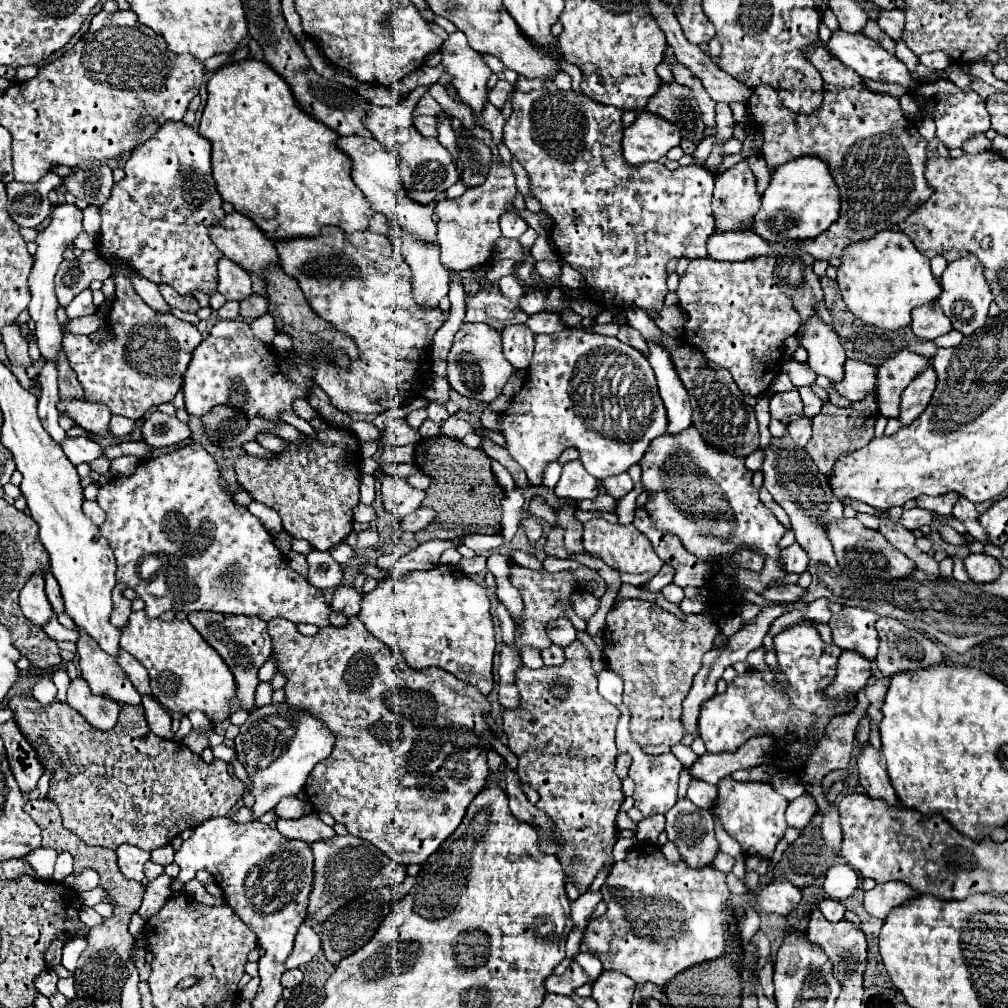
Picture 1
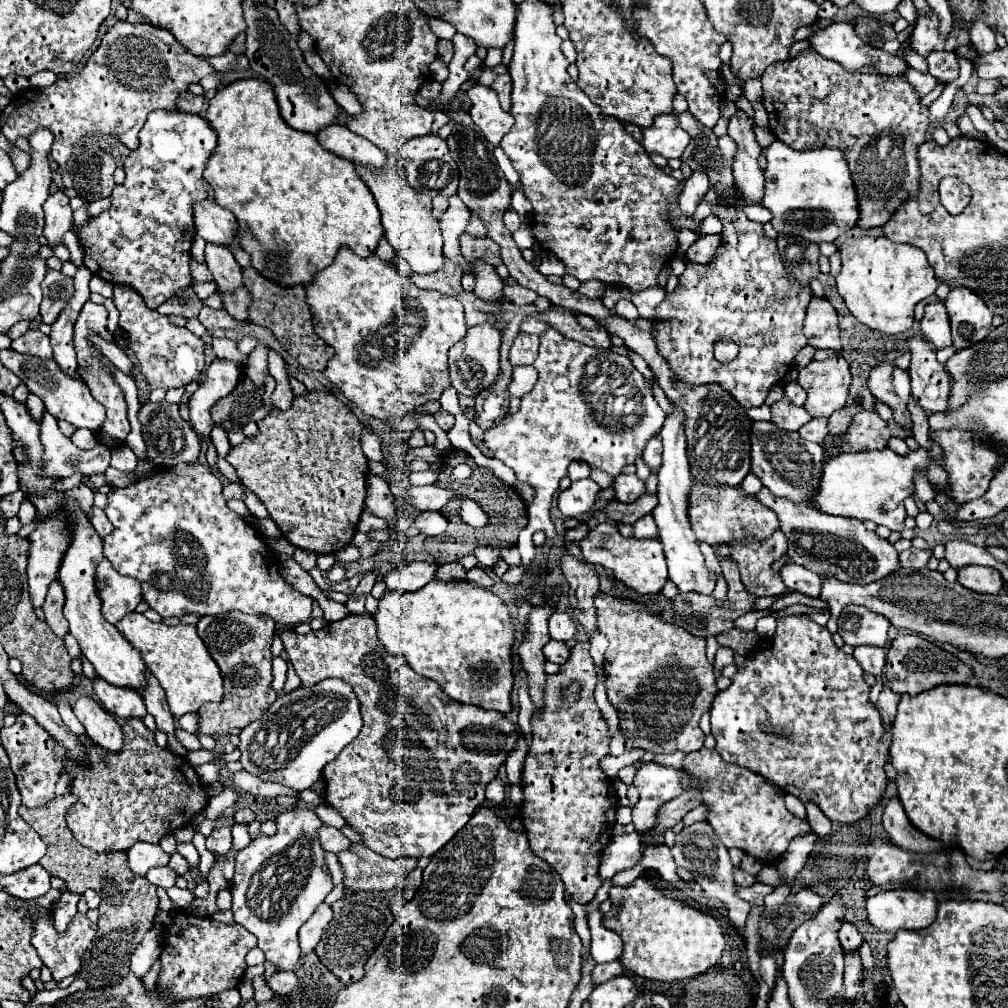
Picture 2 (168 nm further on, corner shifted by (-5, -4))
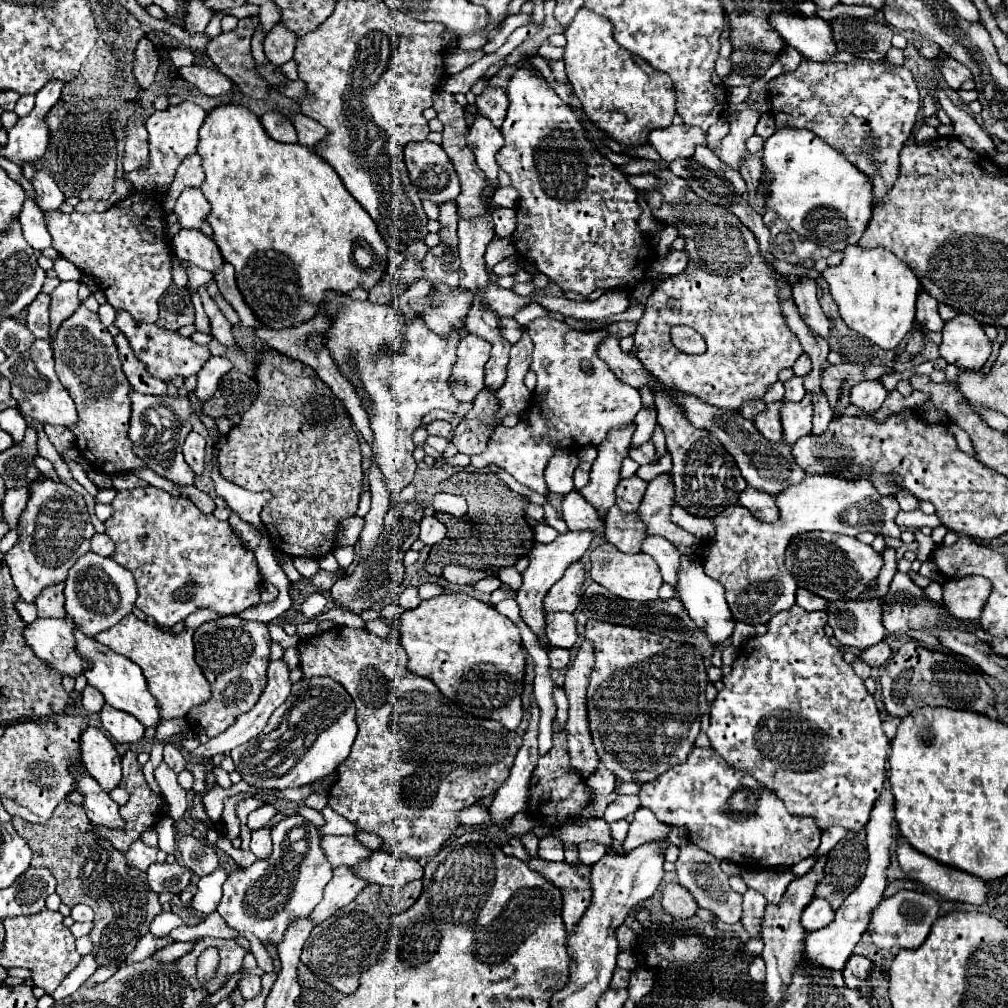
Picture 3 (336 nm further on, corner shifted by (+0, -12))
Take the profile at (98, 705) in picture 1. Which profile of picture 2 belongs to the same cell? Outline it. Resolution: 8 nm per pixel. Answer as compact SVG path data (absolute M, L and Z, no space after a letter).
M87 696L79 698L73 706L75 716L85 726L87 736L93 744L109 750L109 752L121 752L123 748L123 732L119 722L113 714L99 708L99 704Z

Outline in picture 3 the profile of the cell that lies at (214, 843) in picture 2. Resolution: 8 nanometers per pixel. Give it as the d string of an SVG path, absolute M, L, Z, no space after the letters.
M180 836L178 838L178 850L182 854L182 864L196 872L198 876L206 876L214 872L220 864L220 858L210 844L202 844L192 836Z

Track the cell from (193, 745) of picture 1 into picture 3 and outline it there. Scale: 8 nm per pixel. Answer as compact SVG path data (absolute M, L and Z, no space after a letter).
M222 616L196 628L196 662L202 668L204 676L210 680L212 698L186 714L186 720L194 734L206 734L210 738L218 736L230 724L234 724L238 714L254 708L266 688L270 644L272 640L268 634L268 624L250 622L240 616Z

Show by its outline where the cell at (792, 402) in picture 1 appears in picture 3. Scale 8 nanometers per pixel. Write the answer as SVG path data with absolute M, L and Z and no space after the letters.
M794 376L792 380L784 382L784 388L786 388L784 400L788 400L788 402L798 402L800 398L804 398L804 386L802 386L802 378Z

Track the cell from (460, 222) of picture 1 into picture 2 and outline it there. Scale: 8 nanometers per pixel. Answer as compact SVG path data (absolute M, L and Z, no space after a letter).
M471 216L469 224L467 224L467 232L469 232L471 236L475 236L475 238L483 238L487 230L485 230L485 224L479 220L479 216Z

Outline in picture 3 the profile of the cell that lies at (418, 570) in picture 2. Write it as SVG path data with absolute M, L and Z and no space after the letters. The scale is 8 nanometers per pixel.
M406 586L404 592L402 592L402 596L400 596L400 606L402 606L404 610L408 610L408 608L416 608L418 604L420 604L418 588L414 588L414 586Z

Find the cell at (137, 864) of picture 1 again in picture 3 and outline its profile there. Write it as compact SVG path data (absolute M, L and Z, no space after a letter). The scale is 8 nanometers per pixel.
M136 840L136 844L132 844L132 848L124 856L128 860L128 866L138 870L148 870L148 866L154 862L166 862L166 852L150 848L142 840Z

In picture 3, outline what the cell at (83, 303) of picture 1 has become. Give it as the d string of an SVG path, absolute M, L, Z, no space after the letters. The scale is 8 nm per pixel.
M80 306L68 320L64 320L60 332L56 332L52 348L58 380L70 392L80 416L70 430L76 436L76 446L82 456L106 474L128 472L144 466L142 460L132 452L132 442L128 440L130 382L122 372L116 344L106 326L100 322L98 314Z

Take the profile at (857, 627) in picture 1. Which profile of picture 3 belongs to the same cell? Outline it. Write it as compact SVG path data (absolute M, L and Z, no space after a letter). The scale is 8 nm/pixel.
M880 598L864 602L832 602L828 608L828 624L840 644L860 650L882 642L886 634L880 622Z

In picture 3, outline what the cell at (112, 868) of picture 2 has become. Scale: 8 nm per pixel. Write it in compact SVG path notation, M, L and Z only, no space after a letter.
M62 800L48 822L32 824L16 816L12 818L12 826L34 852L32 868L46 868L52 872L58 882L56 892L60 898L72 900L68 904L84 902L96 912L90 940L94 944L92 954L98 966L124 962L128 952L132 952L138 940L148 932L152 918L162 912L158 894L148 888L146 872L128 868L124 854L108 840L96 840L90 832L86 832L92 830L92 824L80 804Z

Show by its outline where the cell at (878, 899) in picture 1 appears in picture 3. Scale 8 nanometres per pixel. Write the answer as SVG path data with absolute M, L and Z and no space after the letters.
M900 890L890 898L884 898L880 906L872 912L870 922L870 936L872 942L880 948L918 948L926 936L930 934L930 928L934 920L938 918L938 900L924 892L914 890Z

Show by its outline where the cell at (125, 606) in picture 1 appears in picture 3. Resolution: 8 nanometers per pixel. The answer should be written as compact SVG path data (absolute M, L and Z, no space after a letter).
M88 552L80 556L78 562L70 568L64 596L66 596L68 616L84 630L84 634L96 636L104 630L110 630L126 614L132 612L138 592L136 592L134 578L128 570L124 570L112 558L104 558L94 552Z

